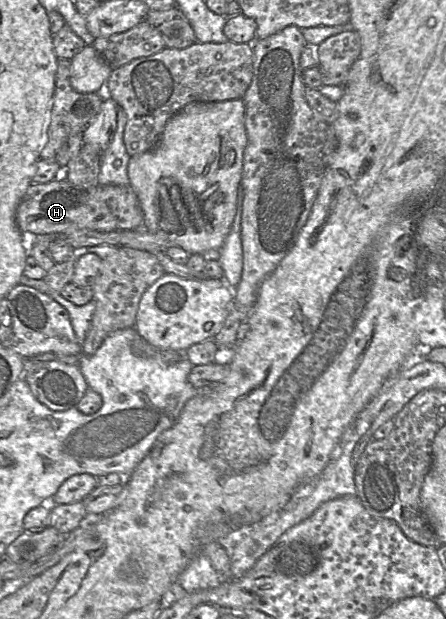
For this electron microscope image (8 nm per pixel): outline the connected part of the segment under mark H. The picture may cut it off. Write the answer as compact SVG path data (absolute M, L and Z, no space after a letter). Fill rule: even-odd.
M66 178L48 183L32 183L16 210L16 224L27 236L72 233L77 230L110 232L143 226L144 216L133 189L118 185L78 187Z

